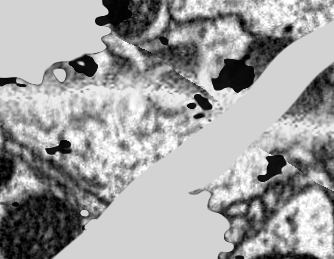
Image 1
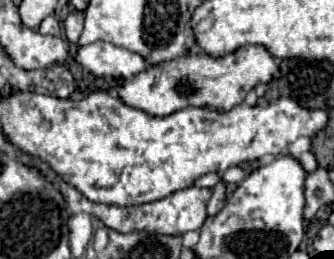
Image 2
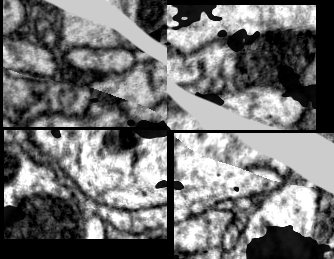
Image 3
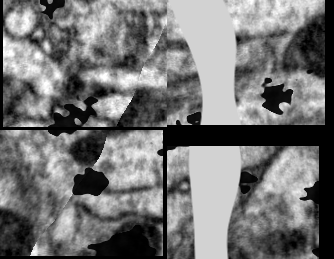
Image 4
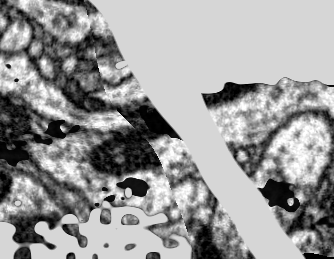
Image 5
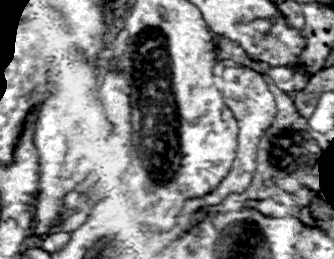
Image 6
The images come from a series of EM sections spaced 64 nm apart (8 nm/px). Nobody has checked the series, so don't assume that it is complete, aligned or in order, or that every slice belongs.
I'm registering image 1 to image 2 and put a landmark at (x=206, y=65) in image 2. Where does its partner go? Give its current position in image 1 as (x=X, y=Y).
(x=176, y=45)

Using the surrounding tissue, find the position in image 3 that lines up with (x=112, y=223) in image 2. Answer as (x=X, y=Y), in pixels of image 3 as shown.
(x=122, y=224)

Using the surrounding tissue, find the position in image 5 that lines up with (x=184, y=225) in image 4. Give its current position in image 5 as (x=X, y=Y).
(x=189, y=215)

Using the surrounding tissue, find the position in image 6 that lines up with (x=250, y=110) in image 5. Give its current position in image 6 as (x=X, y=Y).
(x=178, y=46)

